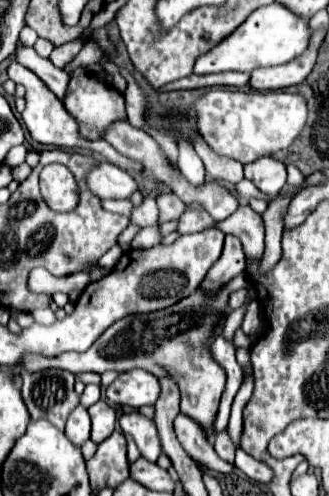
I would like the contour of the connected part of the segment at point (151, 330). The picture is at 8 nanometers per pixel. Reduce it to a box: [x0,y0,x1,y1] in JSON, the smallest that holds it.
[21,273,249,435]

